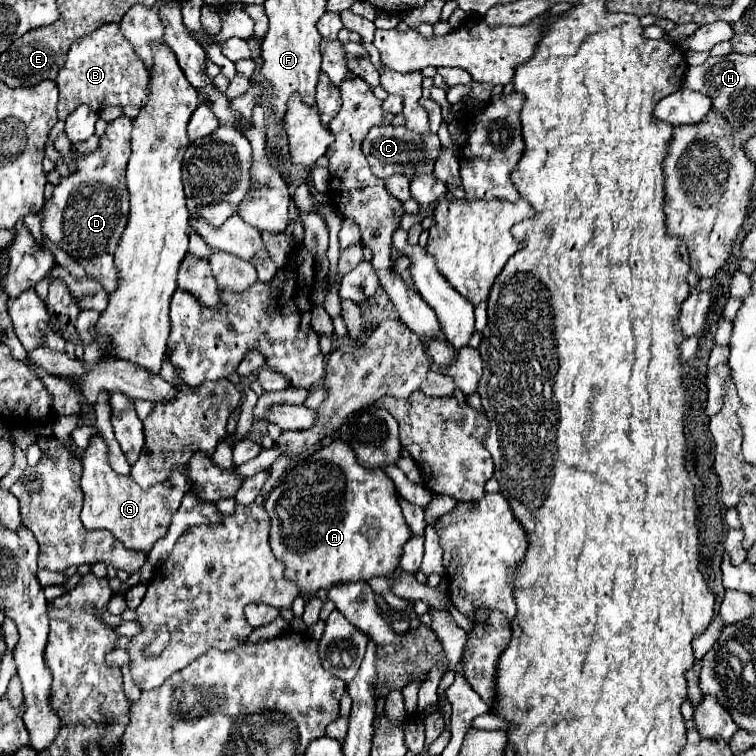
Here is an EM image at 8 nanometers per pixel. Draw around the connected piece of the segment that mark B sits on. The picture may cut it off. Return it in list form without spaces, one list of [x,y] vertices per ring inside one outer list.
[[[103,24],[93,34],[77,40],[69,48],[67,62],[55,82],[59,88],[59,120],[65,120],[79,104],[89,104],[95,112],[101,112],[107,106],[133,104],[141,108],[149,100],[149,72],[135,56],[125,36],[121,36],[119,24]]]

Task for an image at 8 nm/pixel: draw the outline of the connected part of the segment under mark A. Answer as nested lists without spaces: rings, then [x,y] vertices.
[[[341,440],[331,442],[325,448],[315,450],[307,458],[299,460],[265,498],[265,510],[271,518],[271,548],[279,562],[285,564],[285,578],[299,586],[303,598],[313,598],[317,590],[331,588],[343,582],[367,582],[375,576],[391,576],[399,566],[401,548],[411,538],[405,524],[399,496],[389,480],[381,472],[369,472],[357,462],[355,452]]]

